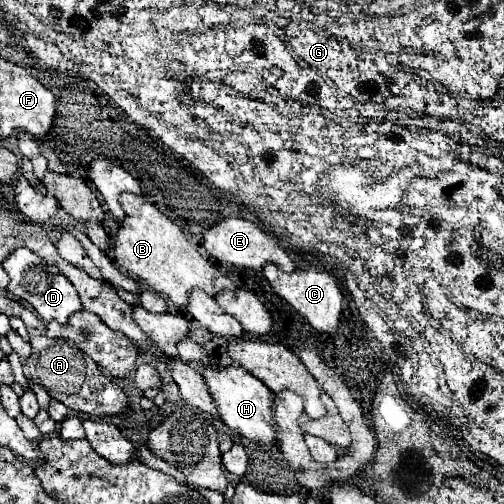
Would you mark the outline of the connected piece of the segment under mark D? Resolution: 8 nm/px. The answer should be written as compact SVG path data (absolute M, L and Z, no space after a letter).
M28 248L14 250L2 262L2 268L10 276L8 292L14 298L18 298L18 300L26 300L44 322L56 320L58 324L66 324L66 320L70 318L70 314L74 314L74 312L78 312L82 308L76 288L58 272L56 266L46 264L44 260L40 260L40 256L32 254L32 250L28 250Z

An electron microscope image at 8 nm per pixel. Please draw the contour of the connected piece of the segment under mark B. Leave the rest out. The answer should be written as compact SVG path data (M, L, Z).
M120 194L120 204L126 214L114 242L114 262L120 270L142 280L150 290L166 294L180 308L186 308L188 290L196 286L210 296L222 290L236 290L236 284L228 276L218 274L218 268L194 250L184 232L144 196Z

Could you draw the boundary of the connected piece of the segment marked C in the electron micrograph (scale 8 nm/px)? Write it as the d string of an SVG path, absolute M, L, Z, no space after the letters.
M266 264L262 268L266 280L274 288L278 296L282 296L300 316L304 316L312 328L318 332L336 332L342 314L342 294L338 288L338 280L330 272L318 270L294 270L290 274L278 270L274 264Z

